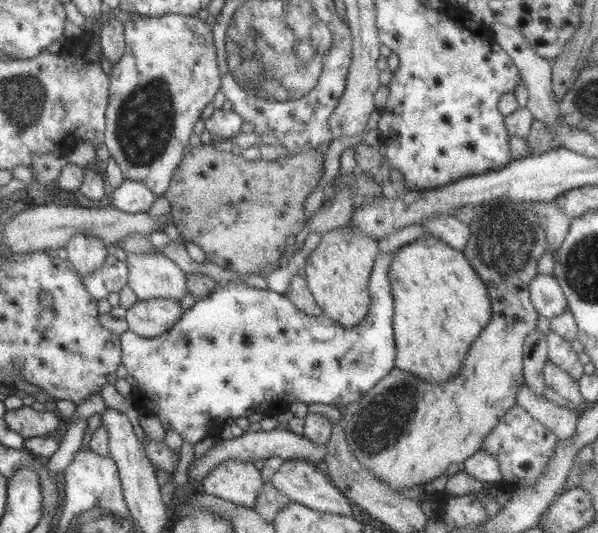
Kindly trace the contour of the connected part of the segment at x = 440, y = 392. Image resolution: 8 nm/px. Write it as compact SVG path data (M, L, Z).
M499 201L474 208L475 217L469 225L469 241L463 252L487 287L493 314L489 324L469 347L462 372L443 384L433 384L395 367L373 388L361 395L357 401L357 410L347 421L344 428L346 441L355 458L395 492L431 484L435 479L445 476L457 463L465 462L482 448L485 437L497 426L505 413L516 405L517 391L525 382L525 340L537 327L538 312L530 299L530 283L538 276L539 260L547 253L545 231L539 225L531 206L531 201Z

